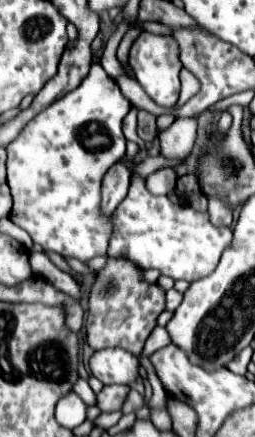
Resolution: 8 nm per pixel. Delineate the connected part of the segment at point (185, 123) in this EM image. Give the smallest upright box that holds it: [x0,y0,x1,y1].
[159,118,197,160]

